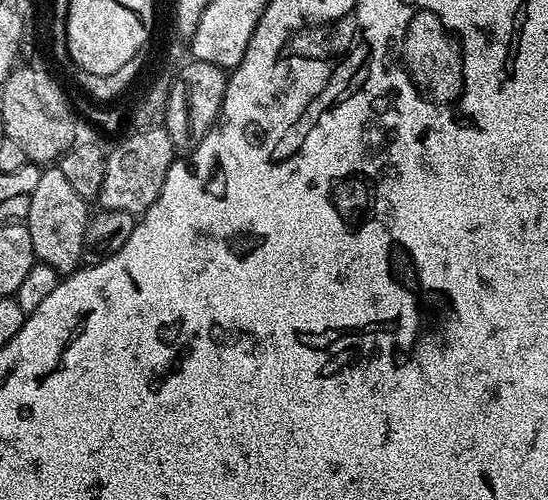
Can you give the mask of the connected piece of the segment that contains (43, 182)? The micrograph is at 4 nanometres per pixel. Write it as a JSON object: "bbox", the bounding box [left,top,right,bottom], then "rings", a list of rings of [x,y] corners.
{"bbox":[24,167,90,275],"rings":[[[58,167],[41,170],[24,223],[30,231],[37,260],[41,264],[51,265],[61,275],[75,272],[85,256],[85,229],[90,216],[86,205],[87,200],[78,195]]]}

